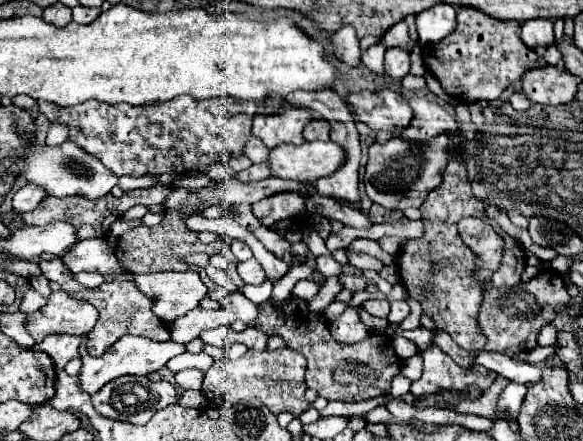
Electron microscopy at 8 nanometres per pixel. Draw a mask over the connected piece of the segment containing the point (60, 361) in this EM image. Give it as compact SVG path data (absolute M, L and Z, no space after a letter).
M62 333L62 335L48 335L42 343L36 343L34 349L48 353L56 369L62 369L70 359L80 357L80 343L82 343L82 337Z

